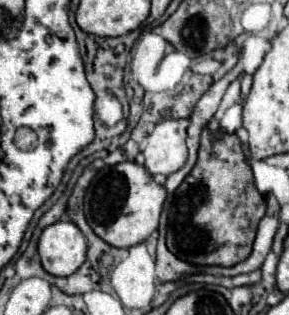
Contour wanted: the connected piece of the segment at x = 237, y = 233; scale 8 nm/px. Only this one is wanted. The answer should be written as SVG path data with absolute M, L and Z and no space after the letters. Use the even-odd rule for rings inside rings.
M209 128L201 134L199 158L193 166L191 174L183 180L183 184L175 192L175 200L169 212L169 228L167 228L167 248L179 258L195 266L225 266L231 268L239 264L243 258L251 254L251 246L255 240L257 224L265 214L265 196L257 192L253 184L251 166L245 162L241 152L241 142L237 134L211 134Z

